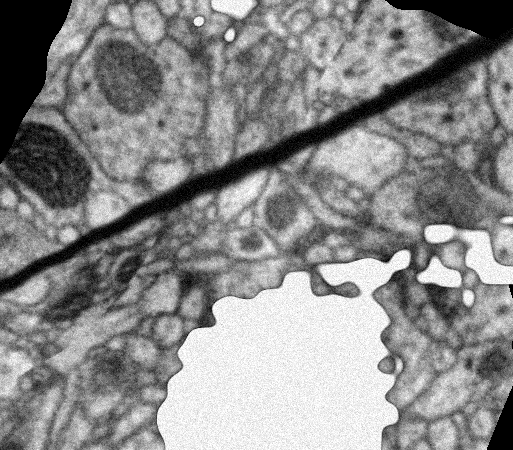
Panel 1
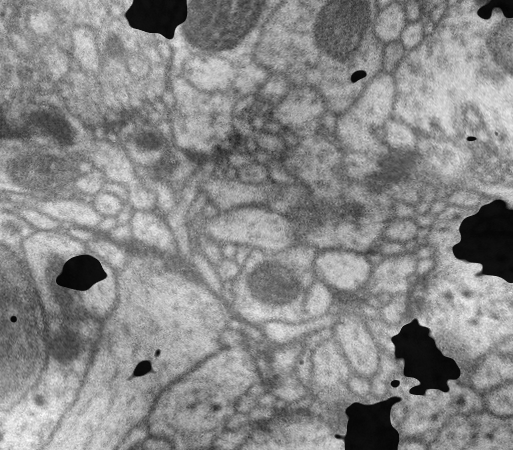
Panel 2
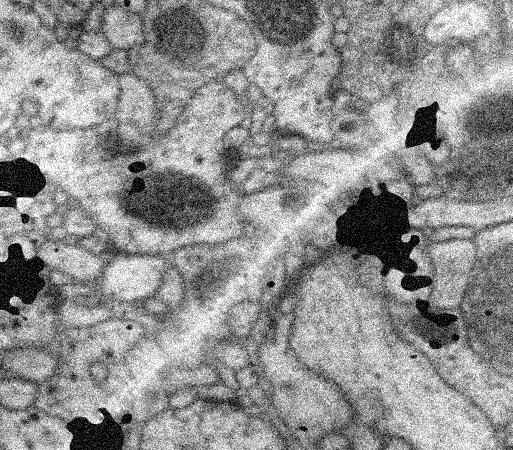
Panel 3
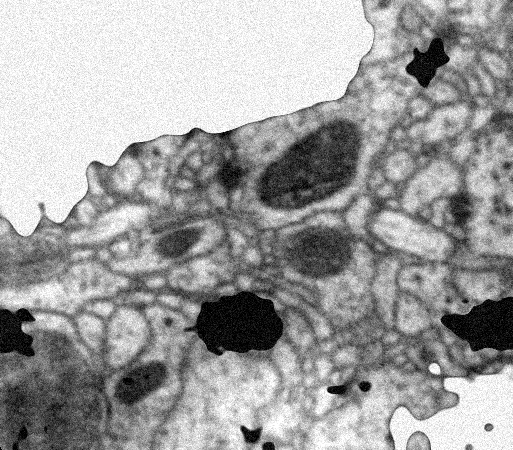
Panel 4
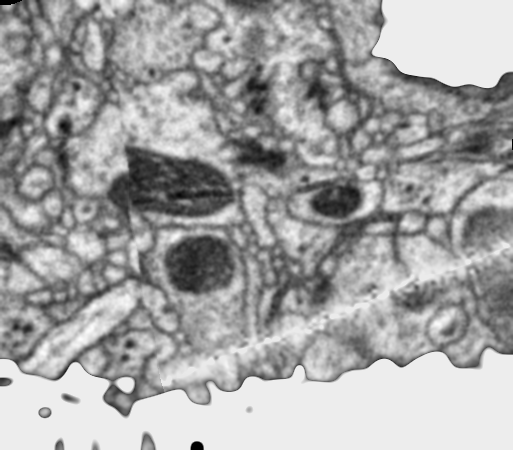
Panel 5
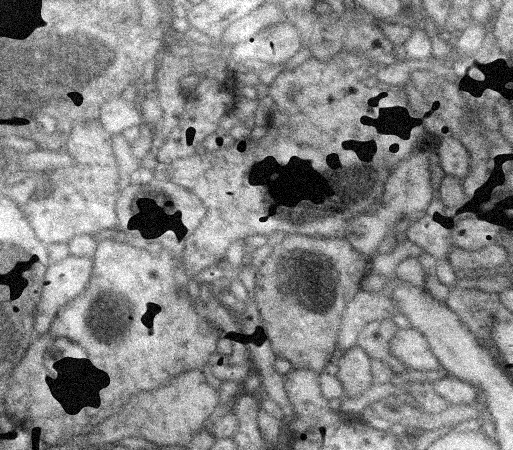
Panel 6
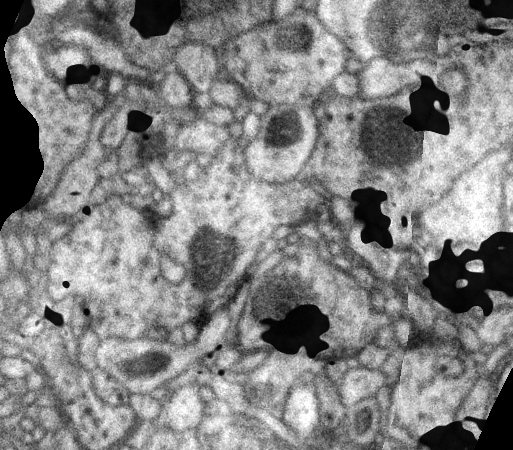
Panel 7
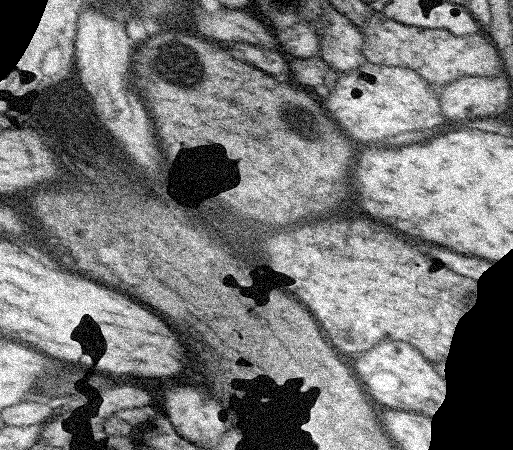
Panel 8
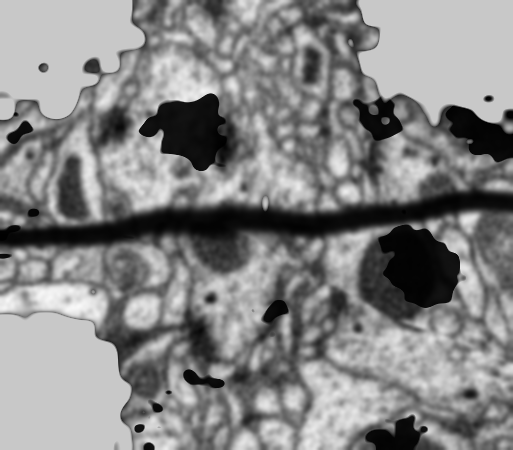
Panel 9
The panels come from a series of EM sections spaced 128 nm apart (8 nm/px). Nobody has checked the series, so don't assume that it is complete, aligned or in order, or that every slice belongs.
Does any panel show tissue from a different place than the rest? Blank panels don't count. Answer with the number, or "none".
8

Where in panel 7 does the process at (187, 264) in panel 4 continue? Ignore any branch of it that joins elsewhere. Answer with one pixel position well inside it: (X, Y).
(220, 222)

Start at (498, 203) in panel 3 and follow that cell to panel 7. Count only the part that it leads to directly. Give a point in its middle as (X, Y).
(291, 62)

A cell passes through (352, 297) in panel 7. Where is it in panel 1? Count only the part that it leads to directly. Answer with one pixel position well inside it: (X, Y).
(279, 214)

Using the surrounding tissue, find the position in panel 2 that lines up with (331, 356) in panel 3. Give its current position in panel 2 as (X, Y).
(174, 364)

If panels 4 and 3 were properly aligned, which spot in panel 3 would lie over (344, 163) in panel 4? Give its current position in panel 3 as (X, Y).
(131, 203)

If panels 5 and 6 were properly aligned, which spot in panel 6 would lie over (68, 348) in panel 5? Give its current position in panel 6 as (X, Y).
(442, 334)

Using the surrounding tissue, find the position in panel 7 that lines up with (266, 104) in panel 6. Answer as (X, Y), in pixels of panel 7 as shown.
(138, 207)

